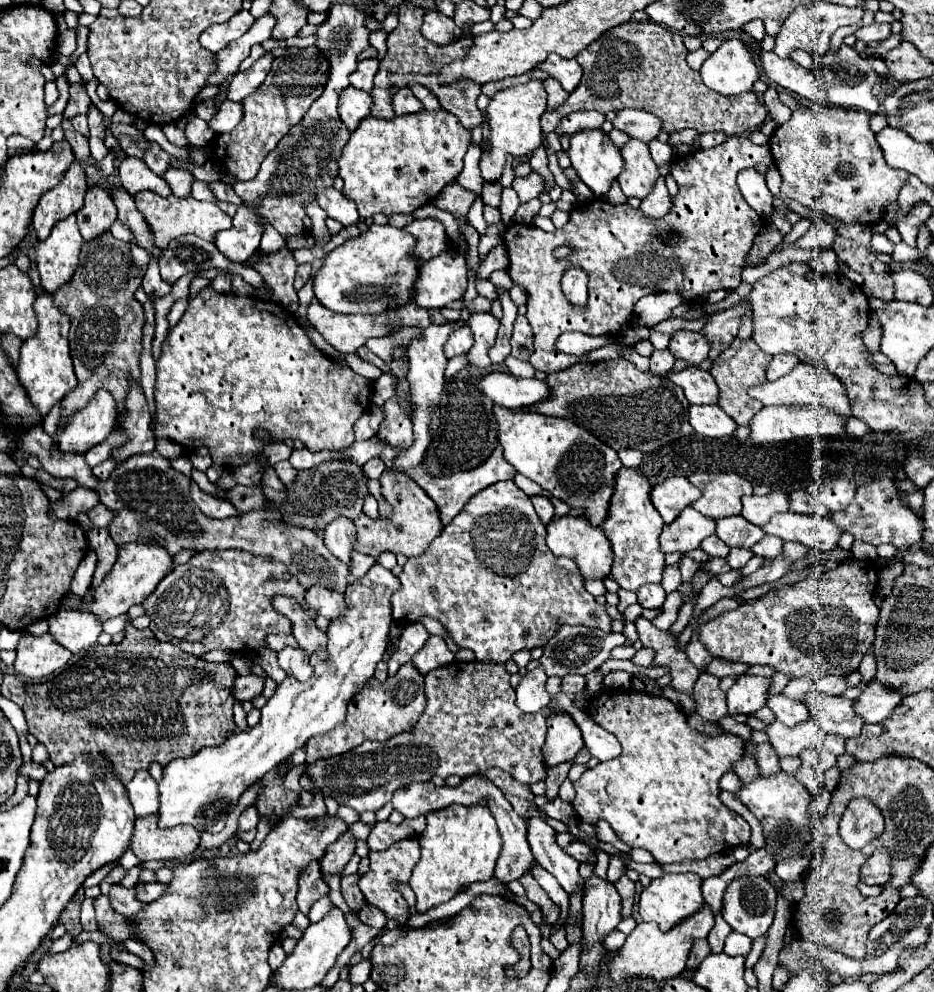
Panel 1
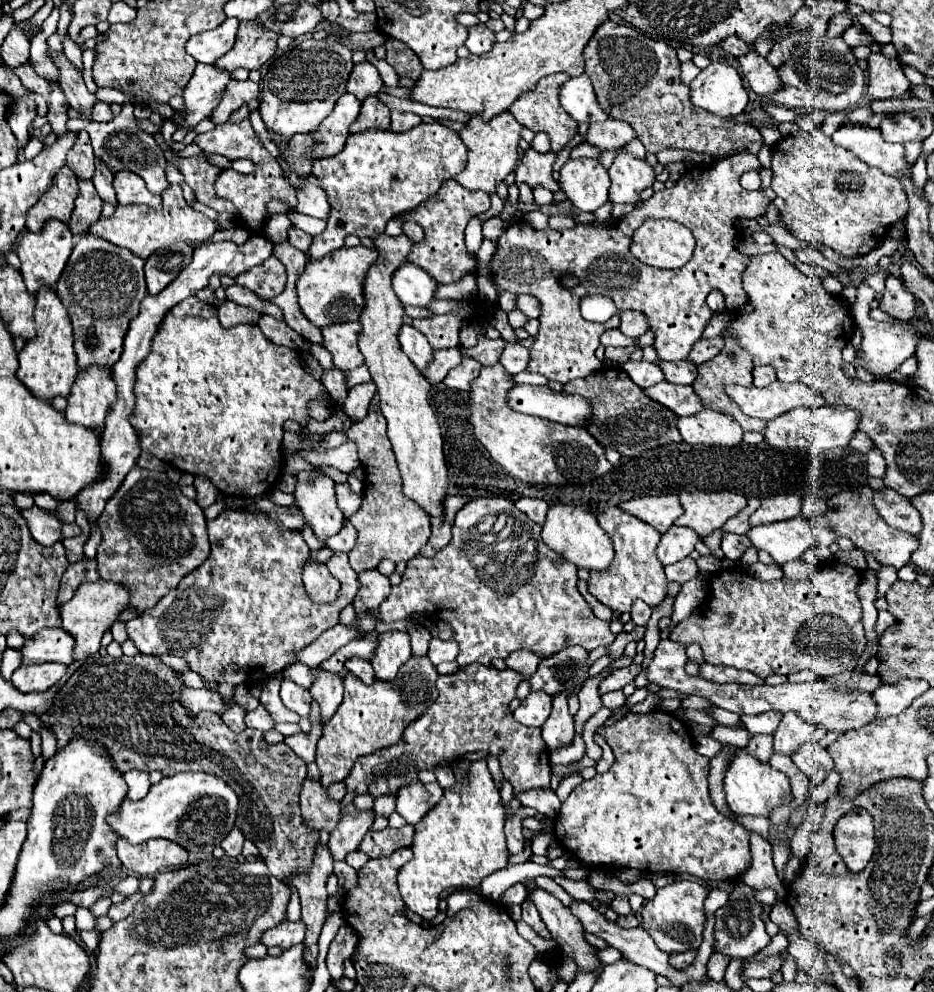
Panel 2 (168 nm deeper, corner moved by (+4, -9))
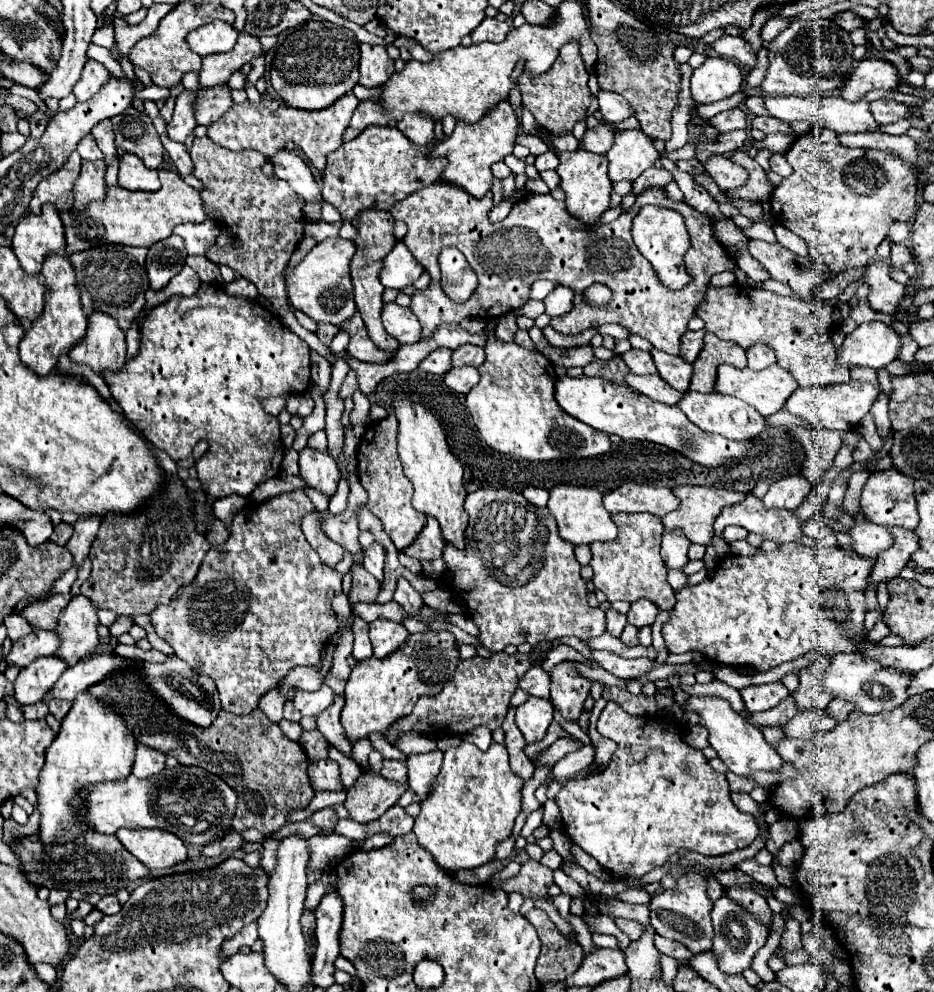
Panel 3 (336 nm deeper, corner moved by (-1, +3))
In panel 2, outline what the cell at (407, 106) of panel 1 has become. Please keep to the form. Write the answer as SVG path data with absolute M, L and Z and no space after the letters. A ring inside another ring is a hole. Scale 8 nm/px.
M397 110L391 112L391 130L393 132L407 132L407 130L415 128L417 124L421 124L421 116L417 116L417 114L411 114L411 112L403 114Z

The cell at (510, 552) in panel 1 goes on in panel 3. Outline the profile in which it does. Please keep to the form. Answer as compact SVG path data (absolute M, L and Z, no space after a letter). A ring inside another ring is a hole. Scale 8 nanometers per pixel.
M480 488L470 492L464 502L464 510L470 516L468 528L464 532L464 548L446 544L442 560L446 562L446 572L442 574L444 588L450 590L468 610L474 624L478 626L478 642L490 650L500 652L506 644L538 644L540 640L554 640L562 636L576 636L580 640L602 636L606 632L606 618L600 608L592 608L586 602L586 582L580 576L580 564L574 558L574 546L558 536L554 516L546 508L530 504L520 492Z

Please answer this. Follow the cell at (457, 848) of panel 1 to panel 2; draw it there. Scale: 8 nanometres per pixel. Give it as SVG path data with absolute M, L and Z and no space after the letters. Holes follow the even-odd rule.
M485 758L471 762L465 782L457 780L453 788L445 790L439 804L435 804L417 824L413 836L413 858L399 872L399 890L405 906L421 916L433 920L439 908L439 894L447 888L477 888L483 878L507 866L505 846L505 806L495 788L495 780L487 770Z

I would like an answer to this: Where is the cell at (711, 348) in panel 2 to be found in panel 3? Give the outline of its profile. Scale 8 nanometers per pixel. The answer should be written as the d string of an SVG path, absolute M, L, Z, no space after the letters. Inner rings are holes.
M698 330L698 332L686 332L682 346L680 346L680 356L686 358L688 362L694 362L696 356L700 354L700 350L704 348L704 336L706 330Z

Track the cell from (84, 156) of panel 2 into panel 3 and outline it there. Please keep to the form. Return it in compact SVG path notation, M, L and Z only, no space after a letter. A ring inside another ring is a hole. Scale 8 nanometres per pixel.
M86 134L86 136L78 142L76 152L82 156L82 160L102 160L100 150L96 148L96 142L94 142L94 136L92 136L92 134Z

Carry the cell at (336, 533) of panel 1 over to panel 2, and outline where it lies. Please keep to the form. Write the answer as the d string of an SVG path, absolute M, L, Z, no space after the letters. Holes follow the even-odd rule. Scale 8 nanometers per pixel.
M309 470L297 474L297 486L293 492L297 506L303 510L315 536L323 542L341 530L345 518L337 506L333 486L335 482L329 476Z

